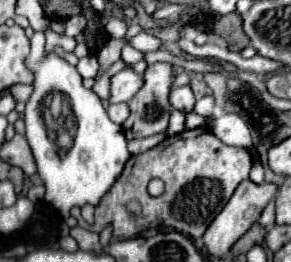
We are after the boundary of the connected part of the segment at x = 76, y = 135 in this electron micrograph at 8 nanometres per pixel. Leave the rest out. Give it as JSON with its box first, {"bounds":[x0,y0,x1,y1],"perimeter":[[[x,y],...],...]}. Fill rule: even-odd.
{"bounds":[24,32,130,218],"perimeter":[[[34,32],[30,42],[32,52],[26,66],[36,78],[34,92],[26,102],[24,112],[26,138],[34,152],[38,174],[46,186],[46,202],[68,218],[72,206],[82,208],[84,204],[100,204],[124,170],[130,152],[122,128],[108,118],[102,100],[82,86],[82,76],[76,68],[58,58],[54,52],[48,56],[44,54],[44,32]],[[52,94],[60,94],[64,98],[64,116],[50,116]]]}

